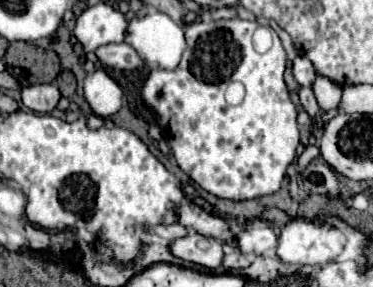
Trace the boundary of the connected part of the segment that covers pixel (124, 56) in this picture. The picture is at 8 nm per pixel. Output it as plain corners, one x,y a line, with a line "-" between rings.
115,43
115,45
107,45
107,47
99,47
97,57
105,67
113,67
113,69
133,71
133,69
143,67
143,59
139,59
139,55
135,55
135,49
127,43

